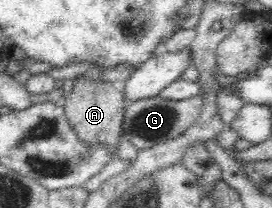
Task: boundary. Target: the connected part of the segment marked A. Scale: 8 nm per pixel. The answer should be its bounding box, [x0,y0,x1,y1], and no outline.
[64,71,123,150]

